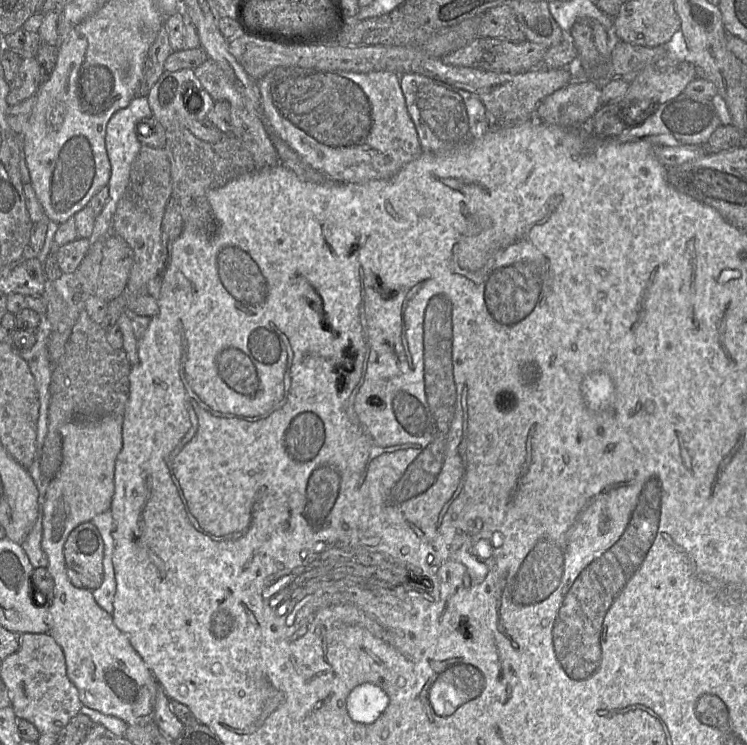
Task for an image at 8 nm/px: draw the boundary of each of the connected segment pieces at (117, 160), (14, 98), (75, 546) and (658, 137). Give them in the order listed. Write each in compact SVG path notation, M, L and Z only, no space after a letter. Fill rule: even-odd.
M137 95L128 106L116 111L107 123L105 147L111 166L111 174L107 184L108 199L101 212L95 217L93 231L89 237L90 245L94 244L99 238L108 236L109 232L111 232L111 222L117 203L128 185L131 165L142 147L142 144L136 136L135 127L139 121L151 116L153 116L153 114L147 97Z
M36 57L23 58L15 79L9 84L8 105L17 105L35 95L41 83L41 69Z
M85 522L70 532L64 545L68 568L74 570L84 588L98 589L104 580L104 541L92 522Z
M681 93L678 97L658 106L641 124L628 127L620 135L611 138L619 143L647 141L656 147L702 146L719 126L721 121L711 99L695 99Z

